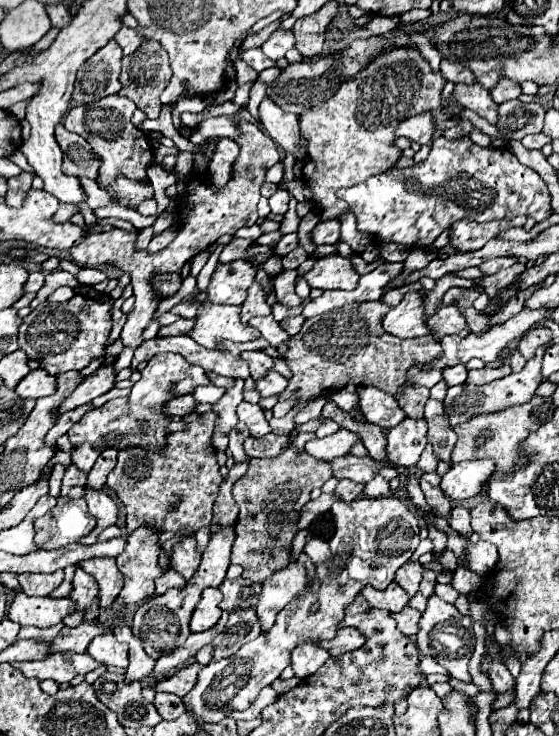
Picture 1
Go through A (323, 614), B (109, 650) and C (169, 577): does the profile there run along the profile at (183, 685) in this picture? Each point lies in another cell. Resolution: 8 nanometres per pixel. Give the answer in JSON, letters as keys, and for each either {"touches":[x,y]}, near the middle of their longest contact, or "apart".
{"A":{"touches":[195,682]},"B":"apart","C":"apart"}

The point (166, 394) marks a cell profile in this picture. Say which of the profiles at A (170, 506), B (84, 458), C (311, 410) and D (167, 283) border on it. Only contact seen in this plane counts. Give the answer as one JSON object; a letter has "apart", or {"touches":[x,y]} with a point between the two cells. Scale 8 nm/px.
{"A":{"touches":[146,448]},"B":{"touches":[90,443]},"C":"apart","D":"apart"}

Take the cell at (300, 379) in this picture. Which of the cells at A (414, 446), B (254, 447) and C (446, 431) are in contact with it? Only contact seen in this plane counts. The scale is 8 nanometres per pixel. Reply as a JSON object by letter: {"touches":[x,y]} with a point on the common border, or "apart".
{"A":{"touches":[413,417]},"B":{"touches":[279,434]},"C":{"touches":[423,407]}}

